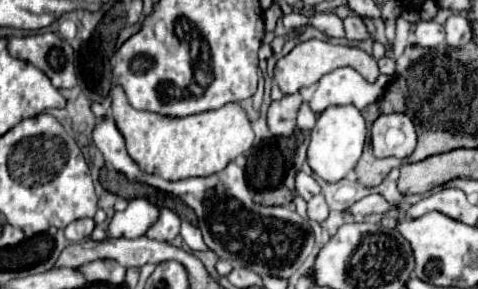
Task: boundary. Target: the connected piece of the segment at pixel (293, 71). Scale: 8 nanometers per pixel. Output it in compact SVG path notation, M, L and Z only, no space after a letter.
M311 38L307 42L299 42L287 56L277 60L277 64L275 64L275 82L277 82L277 86L281 88L283 94L293 94L301 88L317 84L323 74L327 74L331 70L337 70L341 66L355 68L369 82L375 82L377 76L379 76L377 62L365 50L353 48L353 46L337 46L337 44L331 44L331 42L325 42L325 40Z

